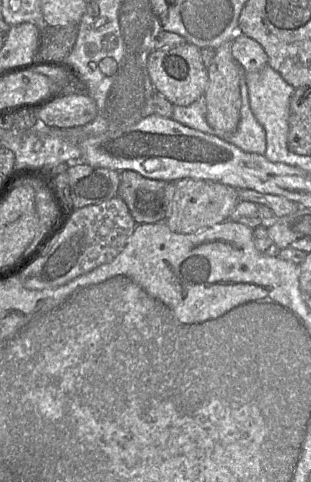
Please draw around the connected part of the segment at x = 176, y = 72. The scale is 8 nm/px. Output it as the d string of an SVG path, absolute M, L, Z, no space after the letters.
M185 43L171 49L154 50L148 56L147 69L155 91L174 106L189 106L205 99L208 72L197 46Z

